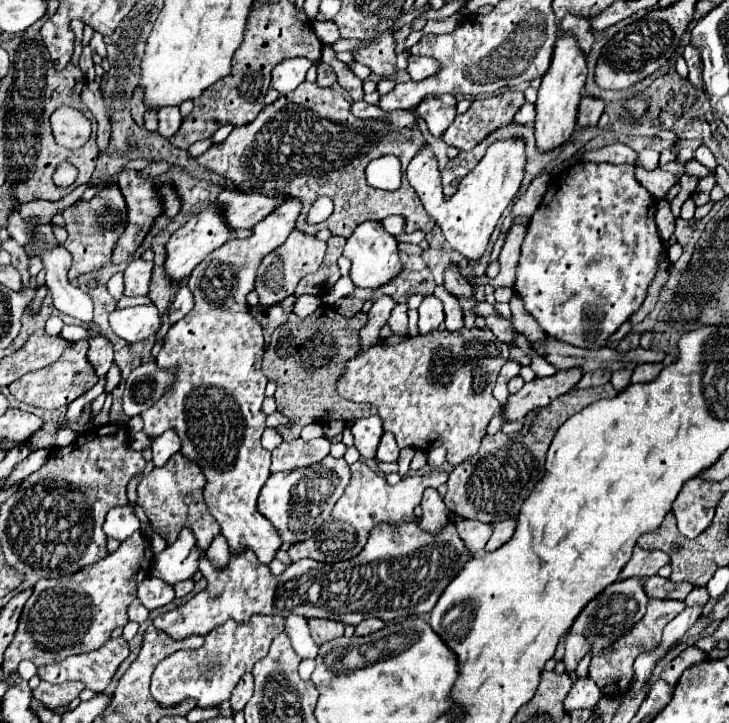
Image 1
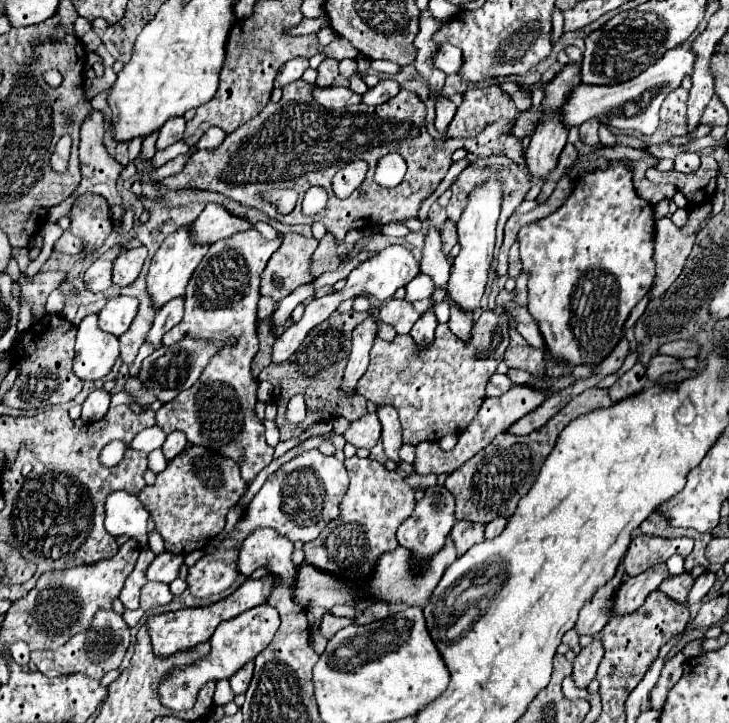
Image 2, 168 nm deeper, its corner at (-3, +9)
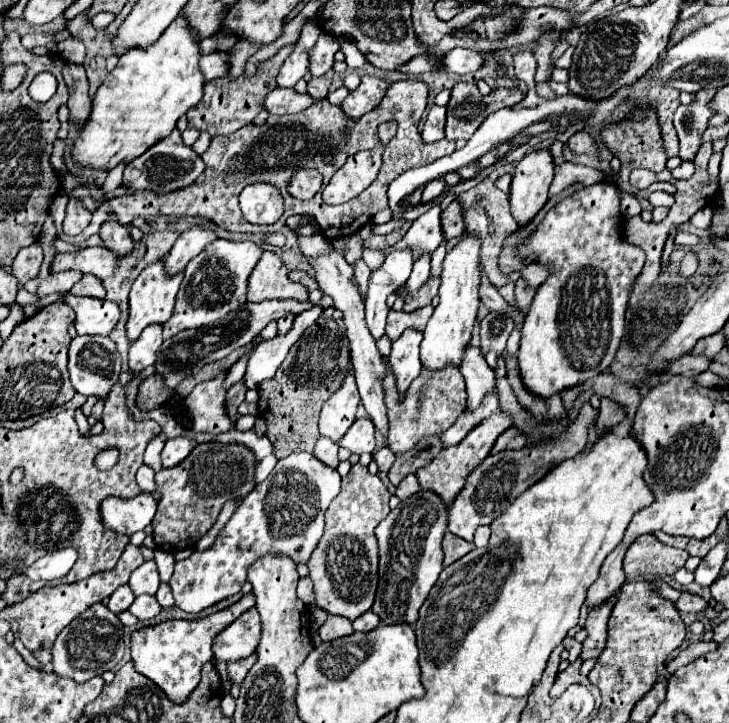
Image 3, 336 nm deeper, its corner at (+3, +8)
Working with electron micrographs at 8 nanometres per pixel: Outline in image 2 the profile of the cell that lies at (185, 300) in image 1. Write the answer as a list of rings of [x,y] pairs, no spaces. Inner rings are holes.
[[[183,298],[181,300],[171,300],[169,304],[165,304],[165,308],[161,308],[157,312],[149,334],[145,336],[145,342],[151,344],[153,348],[159,348],[161,340],[163,340],[163,334],[167,330],[171,330],[181,320],[181,316],[183,316]]]

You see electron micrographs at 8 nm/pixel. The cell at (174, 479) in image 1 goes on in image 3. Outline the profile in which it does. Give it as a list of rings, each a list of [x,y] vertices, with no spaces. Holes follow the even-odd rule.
[[[219,441],[197,445],[183,465],[175,469],[161,469],[155,473],[155,485],[161,493],[157,513],[153,519],[153,539],[157,549],[177,553],[193,547],[215,523],[225,501],[245,497],[253,489],[255,457],[237,443],[225,445]]]

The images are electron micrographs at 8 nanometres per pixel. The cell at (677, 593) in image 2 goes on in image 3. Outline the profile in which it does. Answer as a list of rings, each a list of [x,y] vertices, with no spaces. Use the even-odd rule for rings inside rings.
[[[681,591],[679,599],[675,601],[675,607],[683,613],[699,613],[701,609],[707,607],[707,601],[703,601],[699,595],[693,595],[689,591]]]

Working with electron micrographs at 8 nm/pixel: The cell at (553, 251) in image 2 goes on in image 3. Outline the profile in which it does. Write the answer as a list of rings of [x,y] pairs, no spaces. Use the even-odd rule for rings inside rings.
[[[599,181],[555,205],[539,227],[513,249],[521,259],[535,255],[533,261],[549,269],[547,281],[537,287],[533,303],[525,315],[521,347],[517,353],[523,383],[531,393],[541,397],[561,393],[567,387],[599,375],[611,365],[625,333],[625,309],[629,295],[645,265],[645,253],[637,249],[637,245],[627,243],[623,237],[623,219],[621,191],[609,181]]]

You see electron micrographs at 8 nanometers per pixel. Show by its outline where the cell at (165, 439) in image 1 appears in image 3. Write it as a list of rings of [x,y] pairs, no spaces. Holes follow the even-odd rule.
[[[187,437],[167,439],[167,441],[165,441],[165,447],[163,447],[163,451],[161,451],[163,467],[175,467],[175,465],[181,463],[191,451],[193,451],[191,439],[187,439]]]

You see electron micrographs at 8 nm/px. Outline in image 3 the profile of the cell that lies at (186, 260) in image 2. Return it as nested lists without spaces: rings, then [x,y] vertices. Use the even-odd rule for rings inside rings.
[[[155,261],[143,269],[143,273],[133,281],[131,295],[129,295],[129,321],[127,321],[127,337],[135,341],[141,331],[151,323],[165,323],[173,313],[175,295],[179,291],[179,283],[183,281],[183,273],[177,273],[175,277],[169,277],[169,273],[163,269],[163,261]]]

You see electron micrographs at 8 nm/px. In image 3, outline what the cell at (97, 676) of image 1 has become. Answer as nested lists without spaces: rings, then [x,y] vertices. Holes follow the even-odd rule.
[[[103,603],[91,605],[81,613],[79,619],[73,619],[57,637],[51,649],[53,671],[59,677],[69,677],[77,683],[89,681],[105,671],[113,671],[123,657],[123,625],[115,613],[111,613]]]

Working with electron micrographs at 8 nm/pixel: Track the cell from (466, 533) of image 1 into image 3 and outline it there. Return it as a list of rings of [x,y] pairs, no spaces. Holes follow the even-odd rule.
[[[445,533],[443,537],[443,551],[445,551],[445,567],[451,565],[453,561],[461,559],[465,553],[469,553],[471,549],[475,549],[475,545],[471,541],[463,541],[461,537],[455,537],[453,533]]]

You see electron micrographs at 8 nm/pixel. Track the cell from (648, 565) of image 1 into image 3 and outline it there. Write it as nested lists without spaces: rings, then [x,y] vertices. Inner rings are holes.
[[[641,535],[627,549],[623,569],[627,581],[639,581],[647,575],[673,575],[685,565],[689,553],[657,541],[653,535]]]

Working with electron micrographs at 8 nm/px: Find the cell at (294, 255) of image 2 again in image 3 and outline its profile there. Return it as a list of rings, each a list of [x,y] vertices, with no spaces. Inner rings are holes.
[[[265,251],[249,277],[247,301],[265,301],[265,299],[307,301],[309,289],[301,283],[291,281],[287,273],[289,273],[287,265],[277,253]]]

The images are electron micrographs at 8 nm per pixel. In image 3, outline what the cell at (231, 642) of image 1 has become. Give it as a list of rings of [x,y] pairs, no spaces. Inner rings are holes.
[[[253,607],[215,637],[213,641],[215,663],[245,659],[255,653],[259,641],[261,641],[261,617],[259,611]]]

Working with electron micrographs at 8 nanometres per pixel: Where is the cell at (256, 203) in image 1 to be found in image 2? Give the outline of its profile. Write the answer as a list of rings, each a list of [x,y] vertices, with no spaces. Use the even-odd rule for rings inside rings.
[[[207,204],[199,218],[191,224],[189,232],[195,244],[213,244],[221,238],[229,238],[241,230],[247,230],[249,222],[229,214],[217,204]]]

